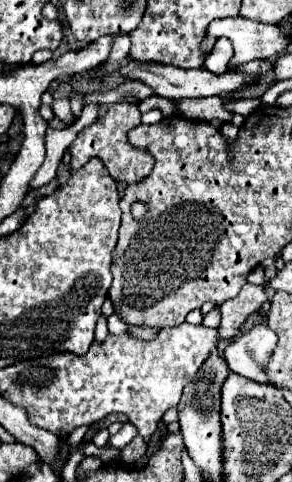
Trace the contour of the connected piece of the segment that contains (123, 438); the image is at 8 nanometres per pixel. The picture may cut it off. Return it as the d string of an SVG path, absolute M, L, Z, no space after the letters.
M123 424L123 428L121 428L117 434L109 438L106 446L123 449L124 446L136 436L137 430L135 430L135 426L131 426L131 424Z

